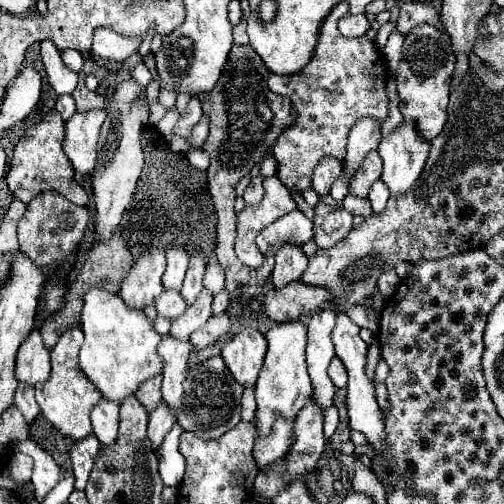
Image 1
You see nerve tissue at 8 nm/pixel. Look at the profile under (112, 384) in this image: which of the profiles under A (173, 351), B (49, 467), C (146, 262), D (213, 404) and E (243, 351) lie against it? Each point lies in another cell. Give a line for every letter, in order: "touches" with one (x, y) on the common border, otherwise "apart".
A: touches (160, 357)
B: apart
C: touches (126, 303)
D: apart
E: apart

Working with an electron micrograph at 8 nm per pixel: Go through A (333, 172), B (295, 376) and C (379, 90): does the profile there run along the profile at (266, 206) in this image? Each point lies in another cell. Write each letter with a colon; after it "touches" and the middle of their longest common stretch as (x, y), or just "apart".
A: apart
B: apart
C: touches (282, 182)

